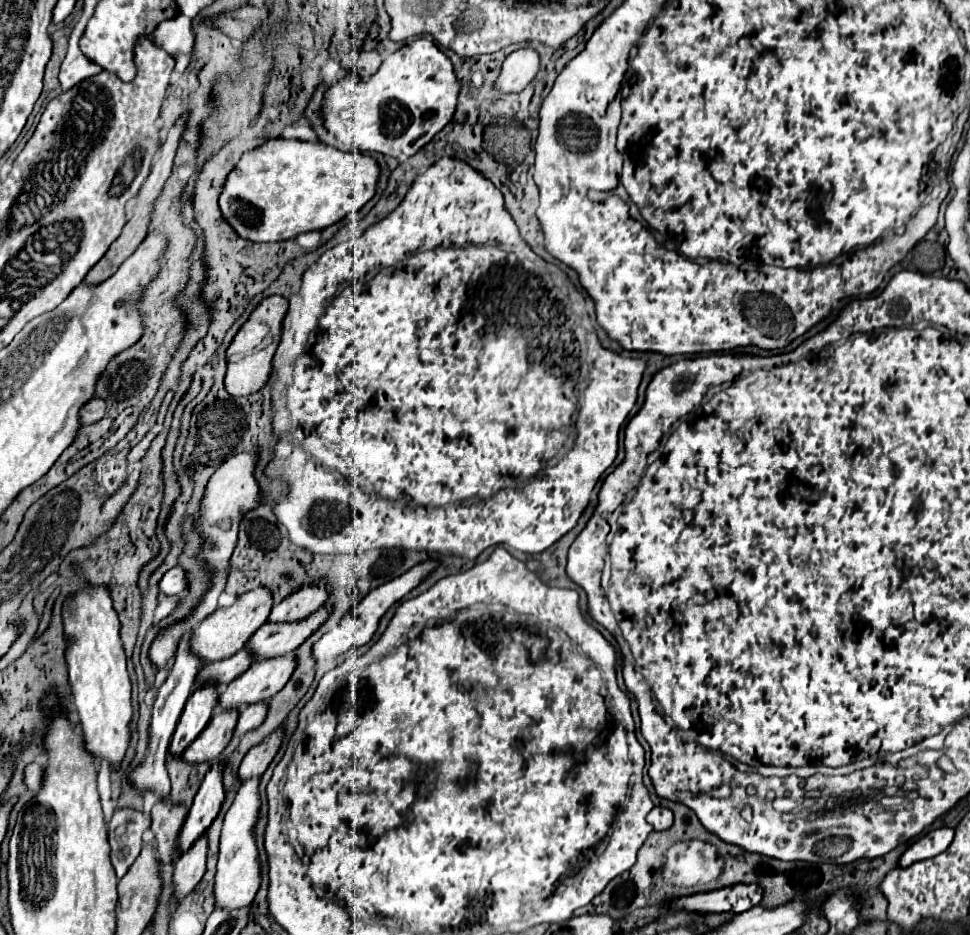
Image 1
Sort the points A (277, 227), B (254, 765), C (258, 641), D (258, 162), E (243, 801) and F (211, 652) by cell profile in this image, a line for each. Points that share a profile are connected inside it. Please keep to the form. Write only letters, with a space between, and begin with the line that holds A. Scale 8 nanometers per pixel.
A D
B
C
E
F

